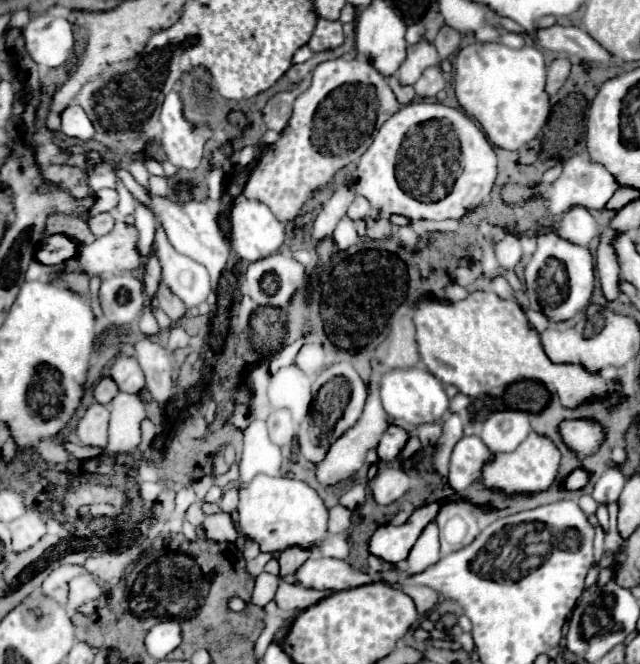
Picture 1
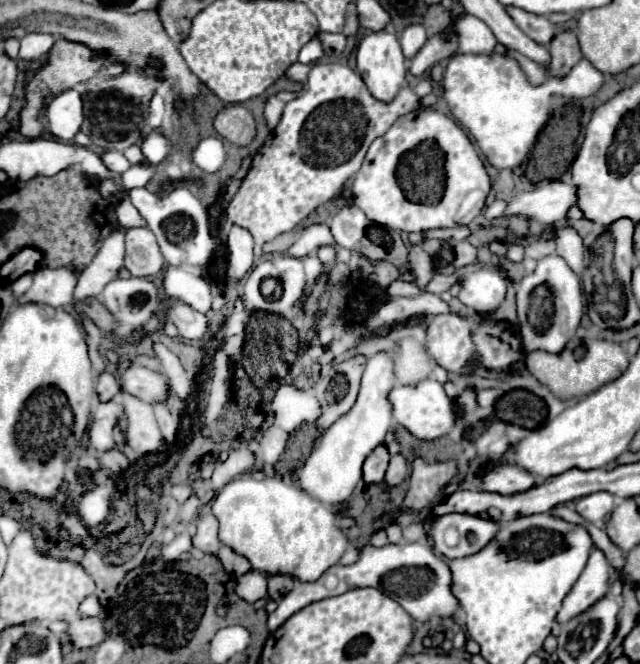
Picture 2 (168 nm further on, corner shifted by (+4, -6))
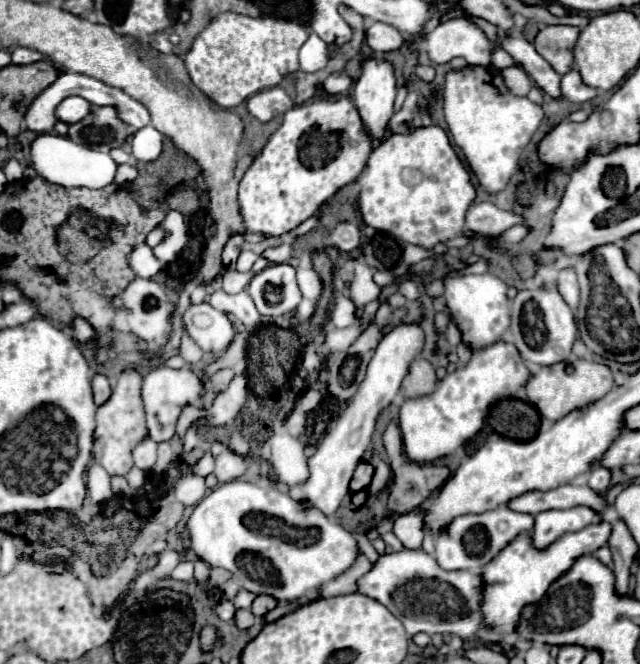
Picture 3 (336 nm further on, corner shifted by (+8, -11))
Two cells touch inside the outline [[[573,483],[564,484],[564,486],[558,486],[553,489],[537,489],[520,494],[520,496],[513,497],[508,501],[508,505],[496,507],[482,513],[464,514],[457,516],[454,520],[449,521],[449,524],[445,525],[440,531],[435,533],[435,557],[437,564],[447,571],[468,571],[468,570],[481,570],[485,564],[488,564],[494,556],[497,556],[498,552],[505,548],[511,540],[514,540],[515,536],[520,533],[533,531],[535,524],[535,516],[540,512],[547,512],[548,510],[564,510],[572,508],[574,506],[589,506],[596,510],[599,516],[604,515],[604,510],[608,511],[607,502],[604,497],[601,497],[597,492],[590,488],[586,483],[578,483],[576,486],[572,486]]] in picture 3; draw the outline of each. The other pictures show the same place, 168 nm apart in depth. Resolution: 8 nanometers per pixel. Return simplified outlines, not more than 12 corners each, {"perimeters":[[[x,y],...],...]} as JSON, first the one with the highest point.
{"perimeters":[[[586,483],[537,489],[508,501],[532,514],[589,506],[599,516],[607,502]],[[508,505],[464,514],[435,533],[437,564],[481,570],[532,514]]]}

